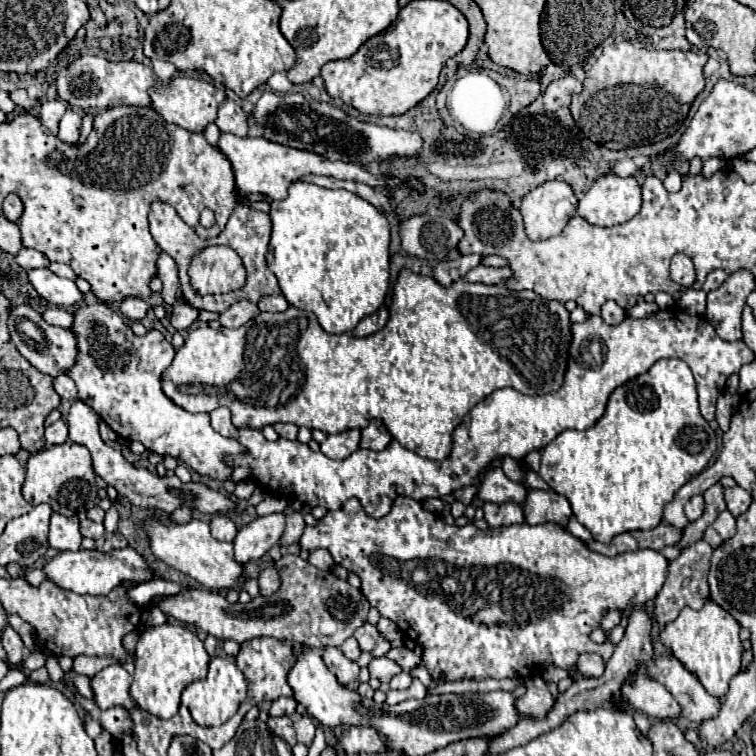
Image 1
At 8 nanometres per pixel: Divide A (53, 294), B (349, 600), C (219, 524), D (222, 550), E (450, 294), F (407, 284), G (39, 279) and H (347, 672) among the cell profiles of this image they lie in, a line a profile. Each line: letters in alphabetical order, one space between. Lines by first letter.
A G
B
C
D
E F
H

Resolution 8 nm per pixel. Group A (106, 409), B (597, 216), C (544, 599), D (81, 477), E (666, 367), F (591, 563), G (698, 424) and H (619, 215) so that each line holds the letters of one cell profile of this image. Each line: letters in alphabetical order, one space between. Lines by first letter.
A
B H
C F
D
E G

